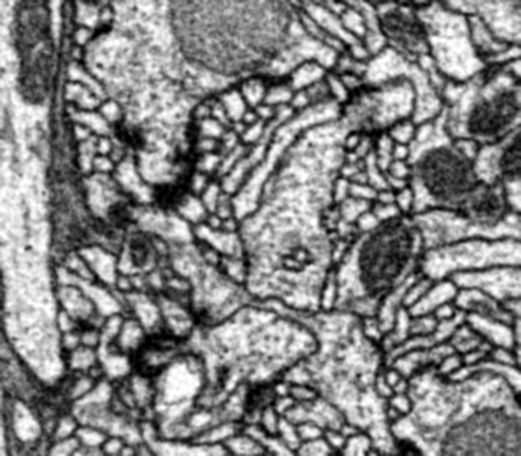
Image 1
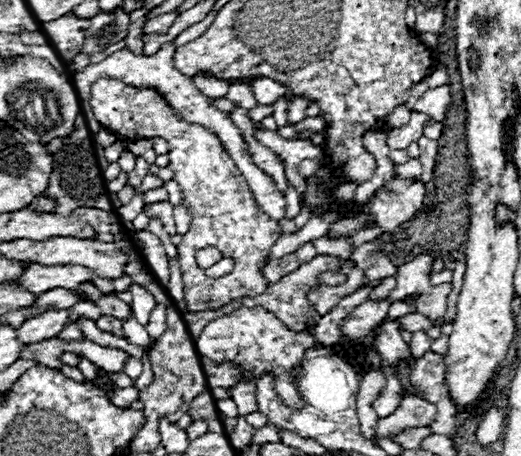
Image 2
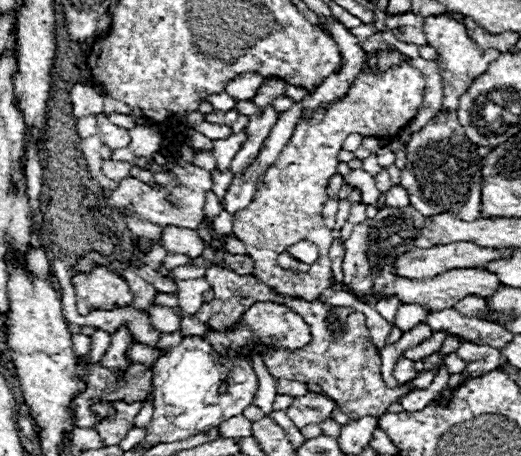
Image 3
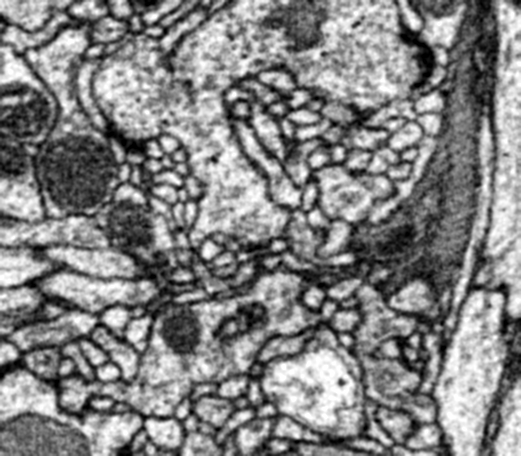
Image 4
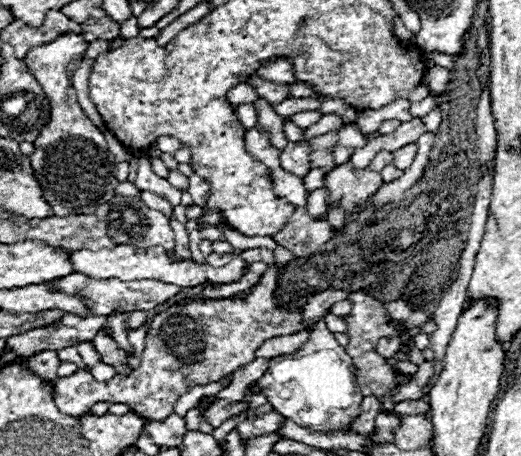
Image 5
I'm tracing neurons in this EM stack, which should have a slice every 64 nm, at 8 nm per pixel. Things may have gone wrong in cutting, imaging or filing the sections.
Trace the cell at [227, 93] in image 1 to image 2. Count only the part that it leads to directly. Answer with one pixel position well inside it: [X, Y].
[279, 109]

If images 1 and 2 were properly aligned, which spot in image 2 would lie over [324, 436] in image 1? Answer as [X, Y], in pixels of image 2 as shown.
[206, 432]

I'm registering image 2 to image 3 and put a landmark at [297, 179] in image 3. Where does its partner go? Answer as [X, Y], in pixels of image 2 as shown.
[215, 183]

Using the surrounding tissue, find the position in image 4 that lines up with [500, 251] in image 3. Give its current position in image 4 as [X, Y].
[20, 251]

